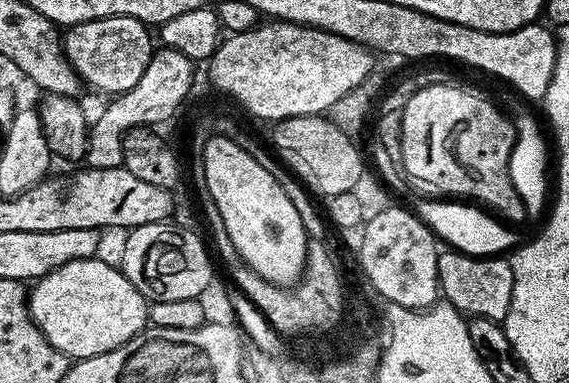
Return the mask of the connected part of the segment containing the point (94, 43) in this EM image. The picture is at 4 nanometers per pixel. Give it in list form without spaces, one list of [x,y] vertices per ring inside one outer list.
[[[100,18],[81,22],[64,31],[65,54],[73,71],[88,89],[90,86],[93,90],[102,90],[108,96],[126,94],[139,84],[139,76],[143,76],[143,68],[147,68],[153,55],[155,38],[149,35],[149,30],[150,27],[138,18]]]

